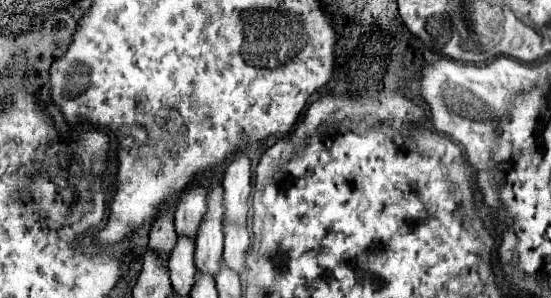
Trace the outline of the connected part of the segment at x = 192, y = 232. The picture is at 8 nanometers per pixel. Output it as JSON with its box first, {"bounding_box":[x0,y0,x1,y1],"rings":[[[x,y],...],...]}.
{"bounding_box":[174,184,206,240],"rings":[[[198,184],[190,186],[182,192],[174,212],[174,226],[178,236],[190,236],[196,240],[198,224],[202,224],[202,216],[206,214],[206,190]]]}

